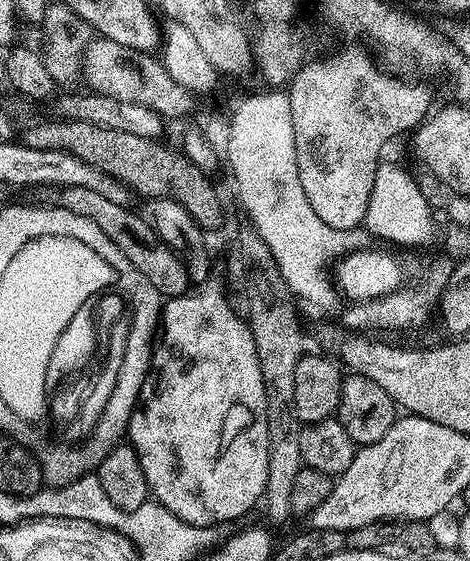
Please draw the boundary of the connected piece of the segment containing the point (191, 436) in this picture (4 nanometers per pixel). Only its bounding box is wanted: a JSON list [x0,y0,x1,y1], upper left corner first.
[125,283,268,528]

